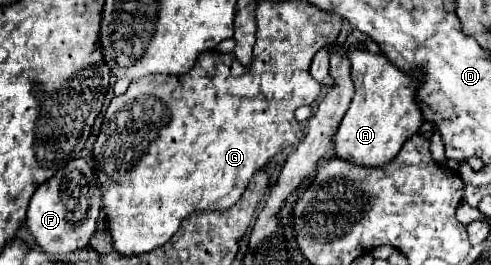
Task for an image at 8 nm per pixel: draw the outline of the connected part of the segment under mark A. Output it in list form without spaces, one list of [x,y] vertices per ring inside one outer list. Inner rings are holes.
[[[351,50],[349,62],[355,96],[333,138],[335,154],[349,162],[357,162],[359,166],[383,166],[423,124],[423,114],[417,102],[417,88],[423,74],[419,70],[409,74],[399,66],[393,66],[385,54],[369,50]]]

